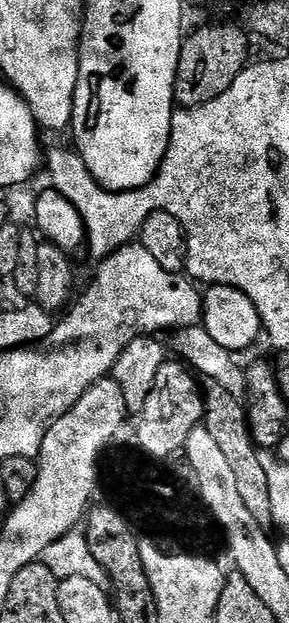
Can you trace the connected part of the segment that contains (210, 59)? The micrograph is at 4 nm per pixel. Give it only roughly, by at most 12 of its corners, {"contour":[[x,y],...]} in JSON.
{"contour":[[232,23],[185,38],[176,102],[201,107],[249,66],[250,35]]}

